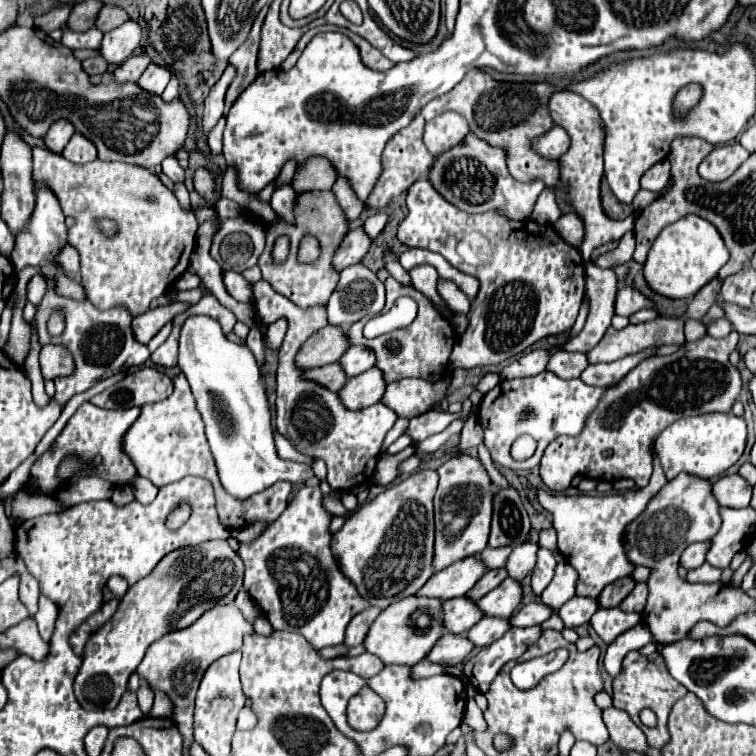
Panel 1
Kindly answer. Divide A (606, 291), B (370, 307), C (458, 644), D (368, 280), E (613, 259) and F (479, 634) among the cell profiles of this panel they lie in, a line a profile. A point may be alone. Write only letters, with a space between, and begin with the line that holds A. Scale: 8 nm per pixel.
A
B D
C
E
F

